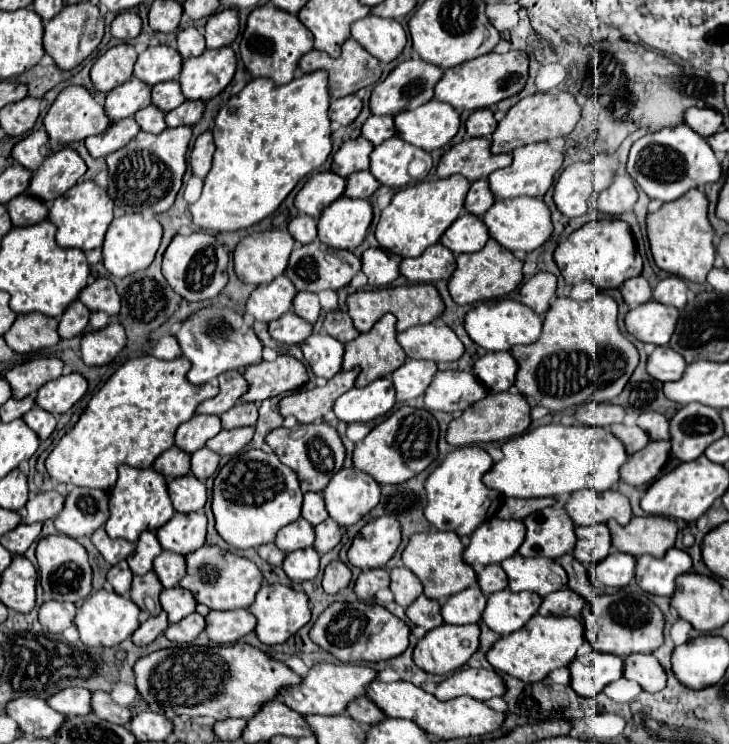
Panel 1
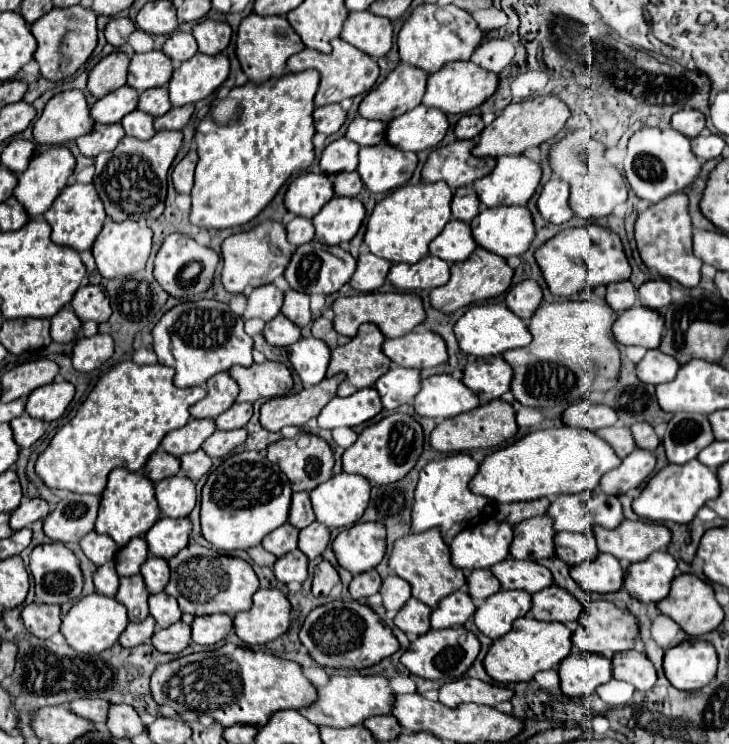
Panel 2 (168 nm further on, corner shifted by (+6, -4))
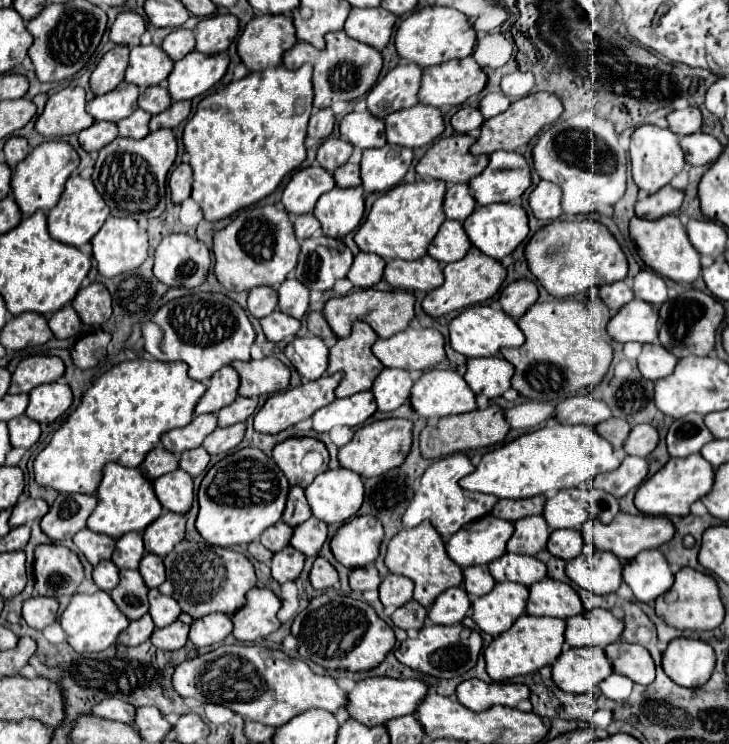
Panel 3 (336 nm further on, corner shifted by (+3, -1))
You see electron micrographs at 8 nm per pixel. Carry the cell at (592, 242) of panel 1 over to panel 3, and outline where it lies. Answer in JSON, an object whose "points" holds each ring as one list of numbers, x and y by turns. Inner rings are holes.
{"points":[[597,220,551,222,543,226,525,246,525,260,531,274,555,298,579,294,591,286,619,282,627,276,627,258,613,234]]}

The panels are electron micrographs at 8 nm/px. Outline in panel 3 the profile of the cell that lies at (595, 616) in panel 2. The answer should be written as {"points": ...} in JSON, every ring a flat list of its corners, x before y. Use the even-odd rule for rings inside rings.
{"points":[[595,608,591,612,581,612,565,620,565,644,569,646,601,646,621,638,623,620,615,618,609,610]]}

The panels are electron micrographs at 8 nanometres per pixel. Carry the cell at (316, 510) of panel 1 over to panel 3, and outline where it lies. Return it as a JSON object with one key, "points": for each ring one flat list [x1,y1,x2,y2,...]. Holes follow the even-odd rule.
{"points":[[293,486,287,494,287,506,285,506,285,512,283,512,281,520,285,524,289,524,291,528,295,528,295,526,303,524,307,518,311,518,311,508,307,504,305,492,303,492,303,488]]}

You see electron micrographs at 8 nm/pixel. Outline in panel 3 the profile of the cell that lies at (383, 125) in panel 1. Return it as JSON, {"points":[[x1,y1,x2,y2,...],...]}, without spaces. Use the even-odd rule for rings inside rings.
{"points":[[351,112,339,122,341,136,351,142,355,148,381,148,385,140,385,124,381,118,371,116,369,112]]}

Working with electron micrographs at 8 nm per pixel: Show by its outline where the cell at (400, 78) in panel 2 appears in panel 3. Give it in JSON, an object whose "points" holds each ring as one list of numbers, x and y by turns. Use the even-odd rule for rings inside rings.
{"points":[[411,62,395,66,367,94,367,110,377,118,385,118,391,112,415,106,419,102,417,92,421,86,421,72,423,70]]}

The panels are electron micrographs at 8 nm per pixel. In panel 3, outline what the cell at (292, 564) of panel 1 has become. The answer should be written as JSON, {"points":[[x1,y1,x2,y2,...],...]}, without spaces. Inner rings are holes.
{"points":[[285,546,283,550,273,554,271,576,279,584,283,584,287,580,297,580,303,570,303,562,305,562,305,556,299,550,295,550,293,546]]}

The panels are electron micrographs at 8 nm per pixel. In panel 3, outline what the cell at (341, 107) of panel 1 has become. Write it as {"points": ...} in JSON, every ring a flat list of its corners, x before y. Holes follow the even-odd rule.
{"points":[[323,108,317,110,311,120,309,120,309,128,307,128,307,136,309,138,317,138,317,140,325,140,335,124,335,116,331,112,331,108]]}

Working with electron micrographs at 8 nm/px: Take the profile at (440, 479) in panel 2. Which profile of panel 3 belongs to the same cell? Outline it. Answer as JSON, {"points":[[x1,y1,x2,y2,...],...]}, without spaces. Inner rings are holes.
{"points":[[453,454,453,456,445,456,445,458,439,458,437,462,433,462,421,476,421,484,419,484,409,508,405,510,405,514,401,518,403,526,415,528,423,520,429,520,435,526,435,530,443,536,443,540,447,540,465,524,469,524,481,516,487,516,493,510,497,498,489,496,489,494,481,494,481,492,469,492,459,486,459,480,463,476,471,474,473,470,475,470,475,466,469,462,469,458,465,454]]}

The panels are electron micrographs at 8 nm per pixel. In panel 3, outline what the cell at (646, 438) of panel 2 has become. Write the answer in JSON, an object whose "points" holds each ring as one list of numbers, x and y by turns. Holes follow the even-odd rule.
{"points":[[639,424,639,426,631,428,631,432,627,436,627,442,623,444,623,450,629,456,645,458,647,454,651,454,655,450,657,442,659,442,657,430,651,424]]}

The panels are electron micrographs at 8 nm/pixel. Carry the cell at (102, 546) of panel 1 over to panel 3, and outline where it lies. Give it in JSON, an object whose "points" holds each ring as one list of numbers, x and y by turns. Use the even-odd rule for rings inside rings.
{"points":[[83,528,81,532,77,532,73,536,73,542,85,554,89,564,93,564,93,566,97,566,101,560,111,560,111,554,115,550,113,538,109,538,105,534,91,532,89,528]]}

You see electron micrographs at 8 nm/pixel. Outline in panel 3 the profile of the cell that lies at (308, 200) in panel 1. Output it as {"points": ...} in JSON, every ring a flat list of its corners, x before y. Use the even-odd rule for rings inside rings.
{"points":[[309,166,297,170,283,190,283,206,289,214,309,214,315,208,315,202,321,194,329,192,335,186,333,176,321,166]]}

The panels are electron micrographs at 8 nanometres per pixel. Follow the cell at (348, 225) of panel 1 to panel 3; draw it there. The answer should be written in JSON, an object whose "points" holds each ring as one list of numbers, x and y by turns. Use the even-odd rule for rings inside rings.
{"points":[[335,186,319,198,313,214,321,222,321,230,325,236,341,240,361,224,363,212,365,202,361,188]]}

